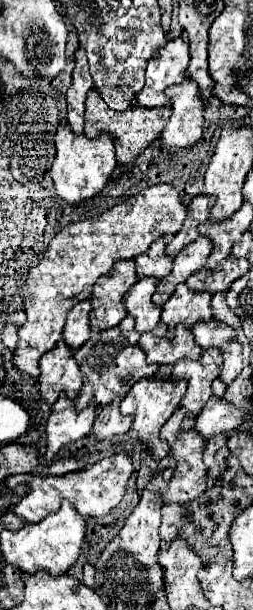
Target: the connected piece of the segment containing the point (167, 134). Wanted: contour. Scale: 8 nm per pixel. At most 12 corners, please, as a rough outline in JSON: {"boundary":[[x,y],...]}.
{"boundary":[[188,78],[166,88],[172,114],[162,132],[168,146],[200,140],[204,102]]}

